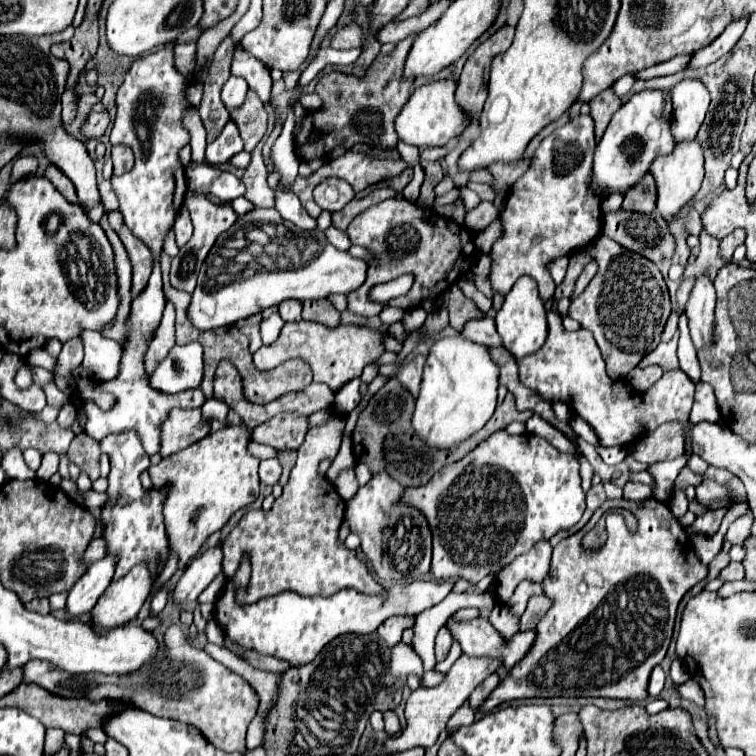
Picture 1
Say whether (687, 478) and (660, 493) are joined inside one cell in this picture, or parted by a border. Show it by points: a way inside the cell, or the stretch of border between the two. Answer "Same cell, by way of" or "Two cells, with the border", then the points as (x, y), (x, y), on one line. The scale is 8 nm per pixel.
Two cells, with the border (672, 491), (674, 481), (676, 480), (678, 473), (682, 470), (682, 467), (687, 466)

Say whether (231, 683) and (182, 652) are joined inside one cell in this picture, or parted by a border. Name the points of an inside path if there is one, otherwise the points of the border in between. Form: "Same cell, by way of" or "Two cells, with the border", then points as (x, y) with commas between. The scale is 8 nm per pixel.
Same cell, by way of (207, 665)

